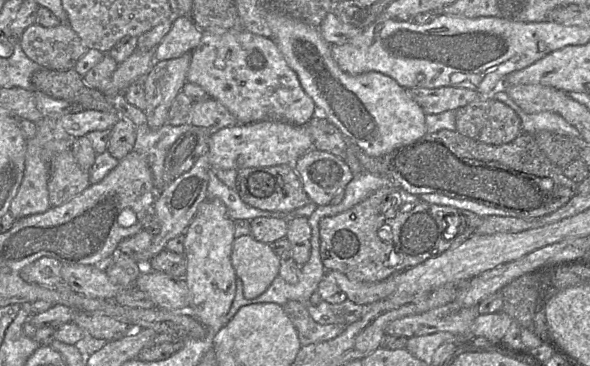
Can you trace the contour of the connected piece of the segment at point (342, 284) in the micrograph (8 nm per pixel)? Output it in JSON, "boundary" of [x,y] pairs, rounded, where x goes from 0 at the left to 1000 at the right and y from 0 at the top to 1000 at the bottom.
{"boundary":[[[553,740],[553,746],[566,760],[575,787],[588,806],[588,817],[607,833],[627,833],[649,820],[673,787],[666,751],[646,770],[622,773],[595,765],[575,740]]]}

